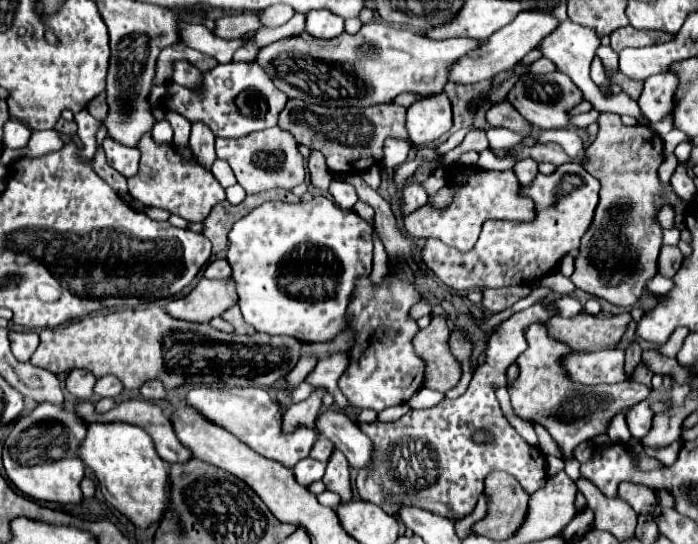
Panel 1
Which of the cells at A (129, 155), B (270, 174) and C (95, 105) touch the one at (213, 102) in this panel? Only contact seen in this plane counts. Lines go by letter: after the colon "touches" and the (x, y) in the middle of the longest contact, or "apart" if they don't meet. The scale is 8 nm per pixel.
A: apart
B: touches (245, 135)
C: apart

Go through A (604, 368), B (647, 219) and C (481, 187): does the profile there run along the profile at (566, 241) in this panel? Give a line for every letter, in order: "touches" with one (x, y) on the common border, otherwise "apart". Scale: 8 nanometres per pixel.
A: apart
B: touches (595, 207)
C: touches (490, 220)

